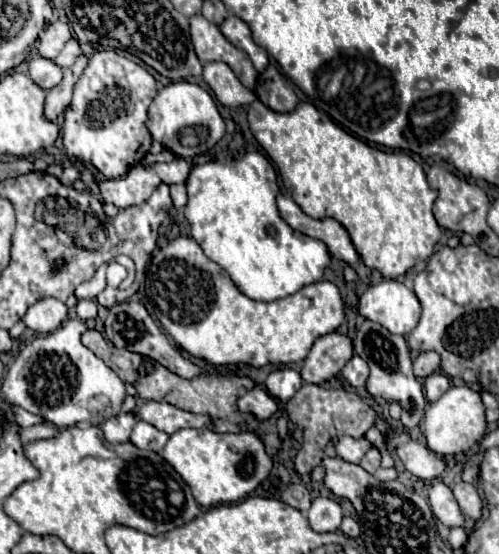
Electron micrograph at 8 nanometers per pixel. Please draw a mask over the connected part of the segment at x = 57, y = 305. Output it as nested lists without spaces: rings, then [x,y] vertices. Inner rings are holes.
[[[40,299],[36,301],[28,313],[24,315],[26,327],[36,333],[50,333],[60,327],[60,323],[68,317],[68,307],[60,299]]]

